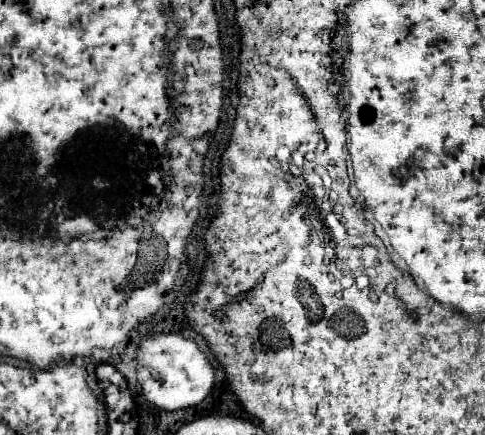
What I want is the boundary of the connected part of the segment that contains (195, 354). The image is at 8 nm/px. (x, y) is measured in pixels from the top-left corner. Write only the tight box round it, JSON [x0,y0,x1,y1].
[137,334,215,412]

